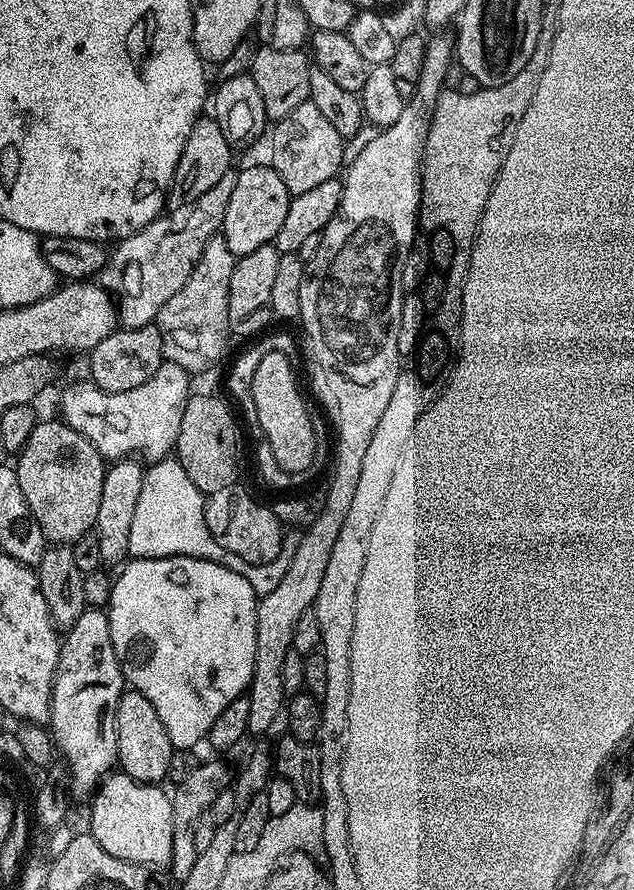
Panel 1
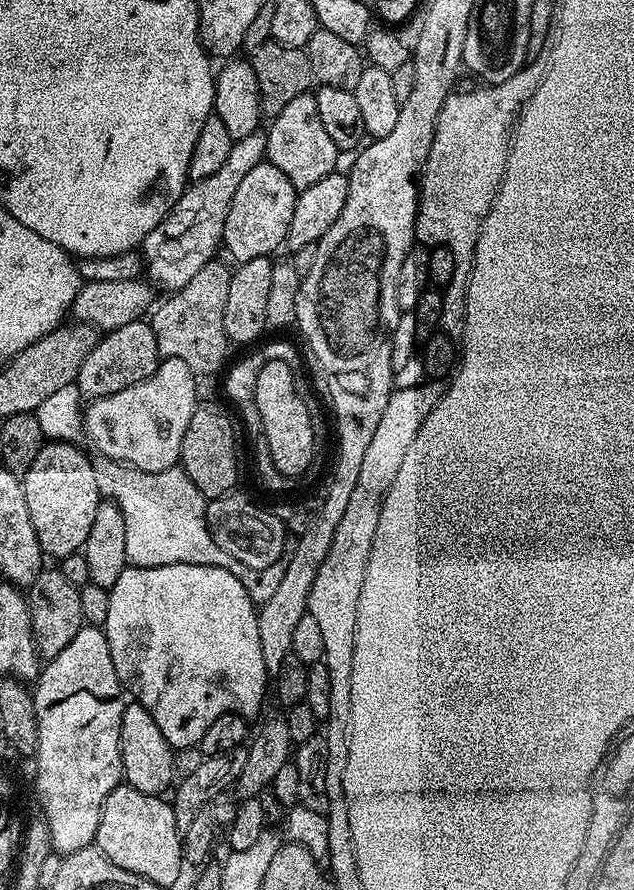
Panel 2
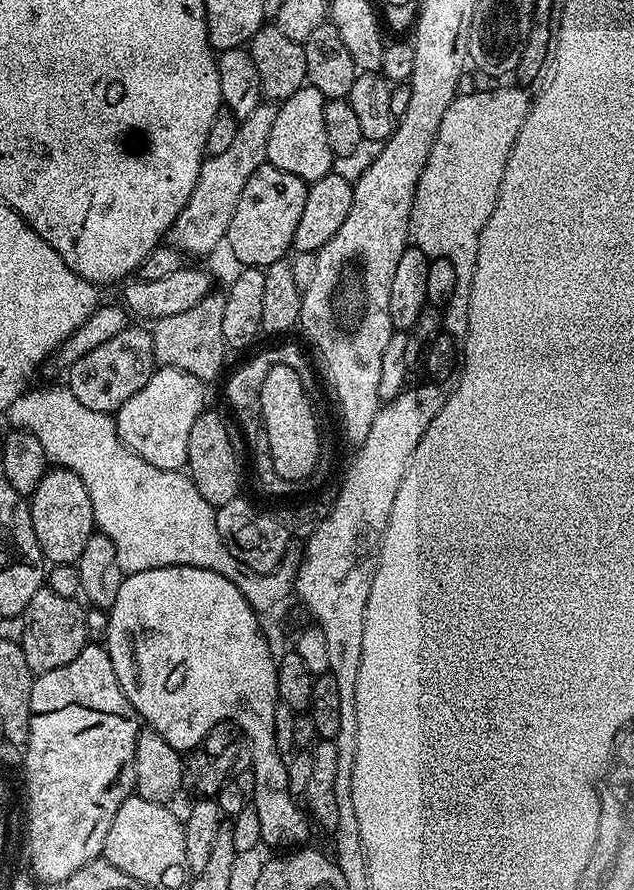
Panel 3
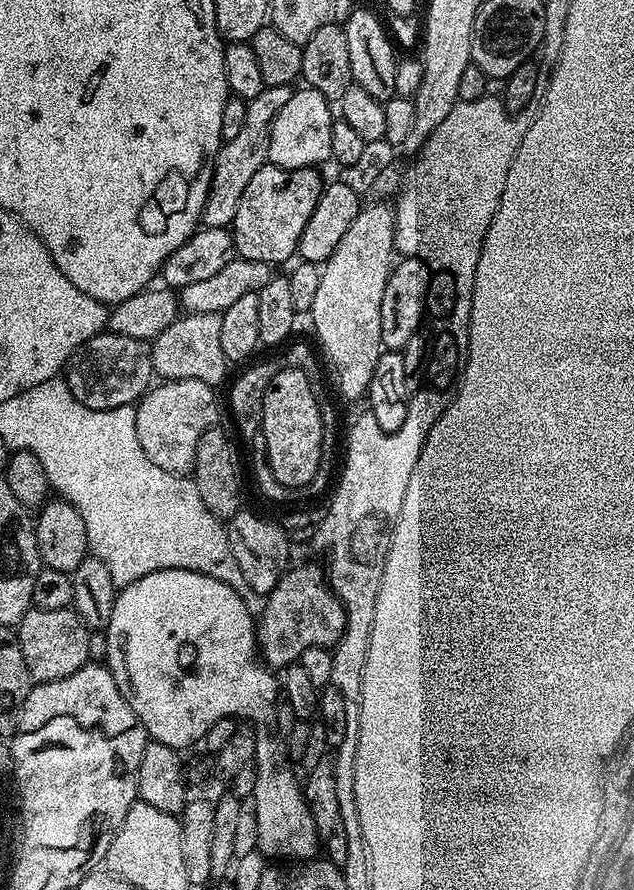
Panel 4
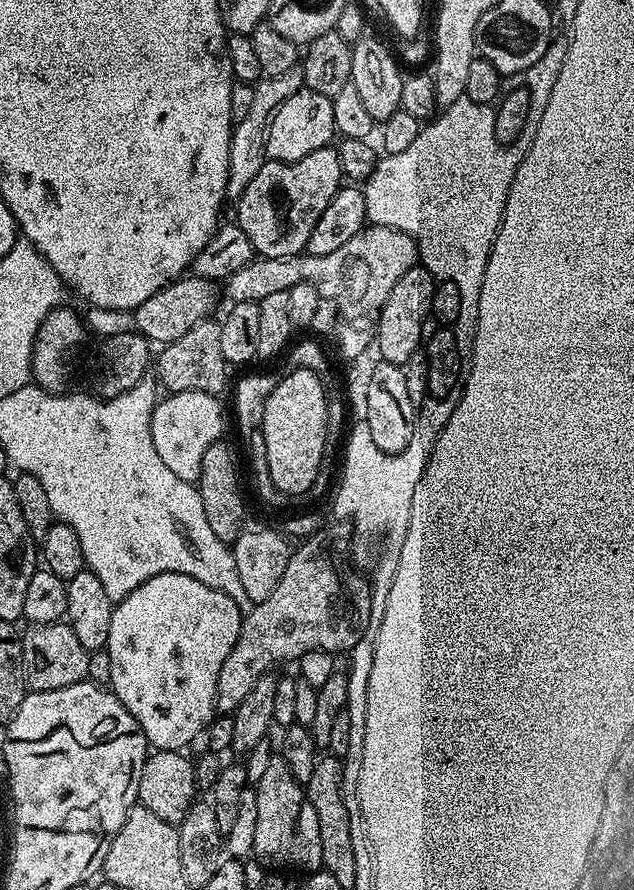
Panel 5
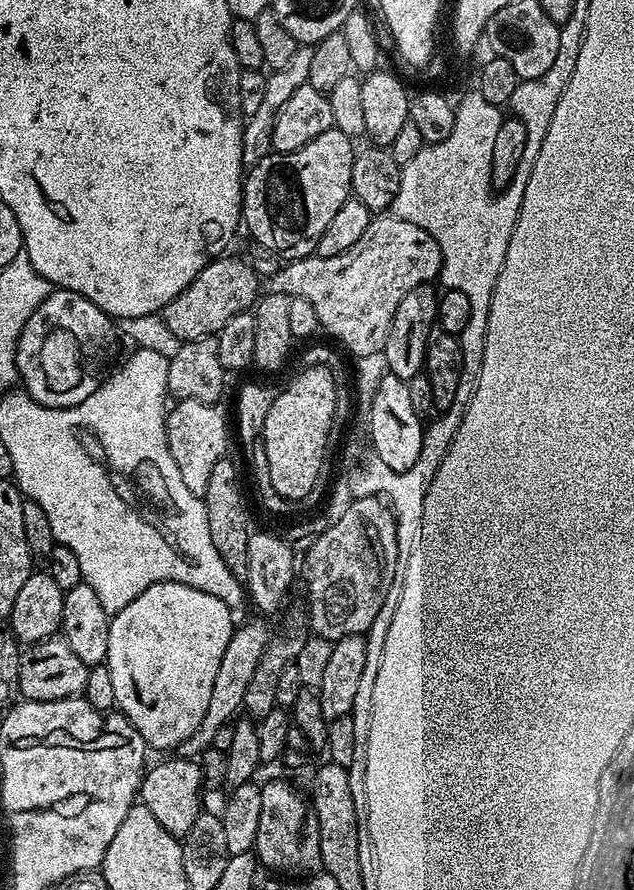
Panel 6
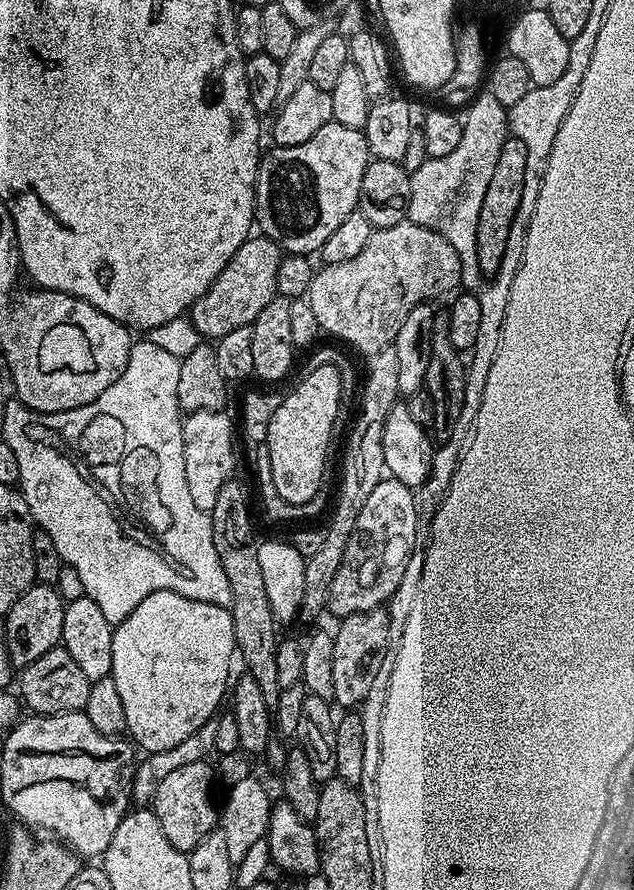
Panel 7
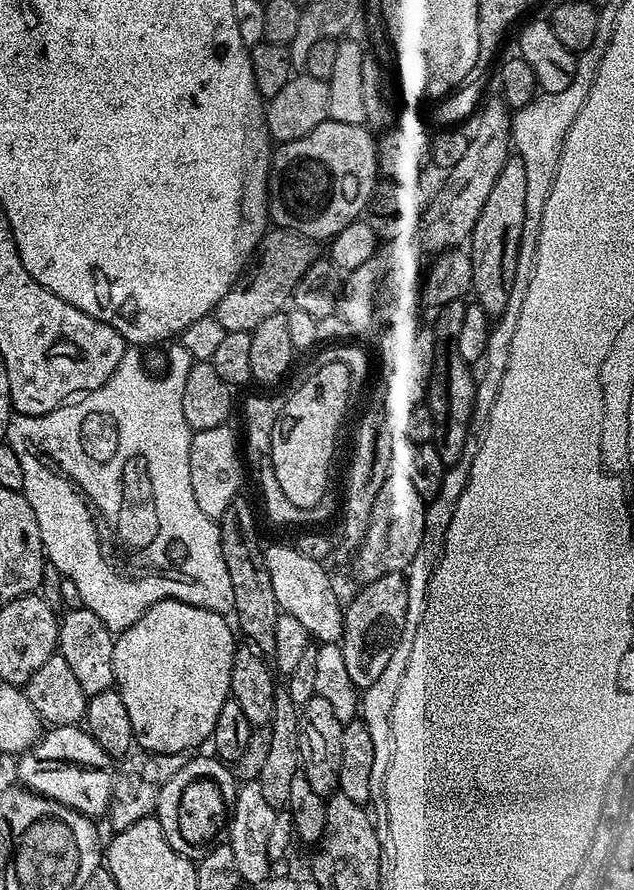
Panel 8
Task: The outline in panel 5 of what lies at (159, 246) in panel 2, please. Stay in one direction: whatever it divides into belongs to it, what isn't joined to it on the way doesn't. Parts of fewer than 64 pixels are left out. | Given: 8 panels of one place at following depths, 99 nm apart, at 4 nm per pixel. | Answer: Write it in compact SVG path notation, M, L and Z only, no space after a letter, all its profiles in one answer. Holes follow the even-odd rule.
M297 66L286 70L286 74L277 76L264 76L254 87L254 103L250 109L250 114L246 118L235 121L232 130L232 141L230 142L230 166L228 167L228 194L227 199L235 202L250 186L254 179L254 174L262 170L265 160L268 159L266 154L266 134L268 133L268 123L271 122L272 116L294 94L299 88L304 87L304 69Z

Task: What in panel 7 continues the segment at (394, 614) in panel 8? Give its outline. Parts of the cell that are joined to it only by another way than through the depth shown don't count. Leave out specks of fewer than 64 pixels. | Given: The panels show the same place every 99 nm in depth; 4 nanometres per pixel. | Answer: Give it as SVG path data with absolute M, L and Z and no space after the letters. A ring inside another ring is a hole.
M381 607L370 611L345 616L341 624L334 632L335 646L333 655L333 701L343 709L359 707L365 697L373 693L373 689L381 673L379 661L367 662L372 656L381 655L388 647L392 628L390 618ZM386 647L386 648L385 648ZM339 703L339 704L338 704Z

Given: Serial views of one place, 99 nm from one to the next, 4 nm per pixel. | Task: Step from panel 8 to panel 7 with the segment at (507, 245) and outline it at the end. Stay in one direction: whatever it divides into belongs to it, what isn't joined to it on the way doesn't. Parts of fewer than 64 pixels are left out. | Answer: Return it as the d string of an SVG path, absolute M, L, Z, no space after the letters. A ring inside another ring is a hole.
M509 135L501 143L501 153L494 163L494 174L486 186L481 210L477 220L477 260L484 274L495 274L506 254L507 239L510 238L511 224L514 222L522 199L522 186L526 182L526 142Z

